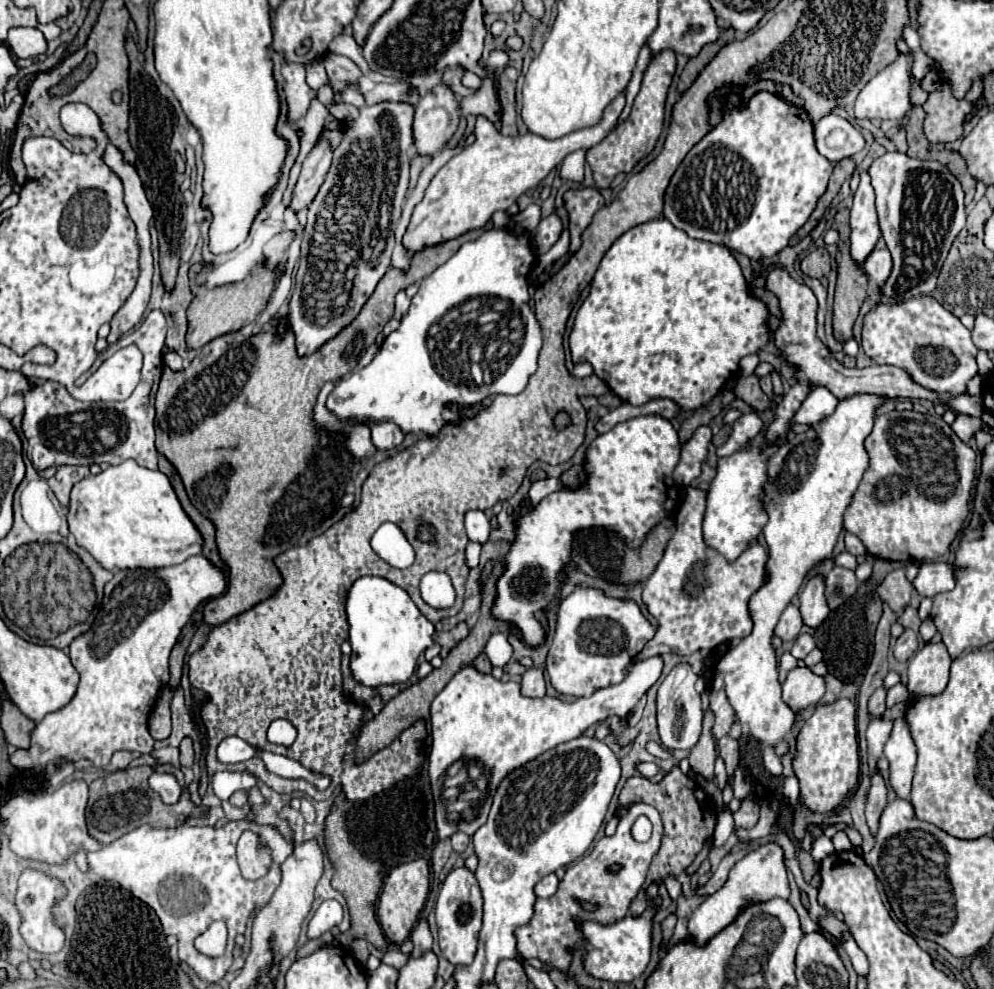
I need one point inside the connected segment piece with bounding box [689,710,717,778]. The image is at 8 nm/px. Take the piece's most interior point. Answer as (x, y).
(702, 757)

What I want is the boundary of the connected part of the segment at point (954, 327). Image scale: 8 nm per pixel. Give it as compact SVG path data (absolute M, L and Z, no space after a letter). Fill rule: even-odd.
M931 296L911 298L903 304L879 304L873 312L865 316L863 324L863 348L865 354L871 356L877 364L893 364L907 370L913 380L929 390L947 392L947 394L965 394L965 384L969 378L977 374L977 346L971 340L971 332L959 322L957 316L947 312L937 300Z

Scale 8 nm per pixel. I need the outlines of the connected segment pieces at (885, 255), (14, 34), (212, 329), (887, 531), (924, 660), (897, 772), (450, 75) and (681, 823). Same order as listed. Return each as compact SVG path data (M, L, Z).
M875 248L873 254L869 254L869 258L863 264L863 270L867 272L869 280L873 284L883 284L891 272L891 254L889 250L879 250Z
M13 28L5 44L15 52L17 58L35 58L47 50L47 42L37 28Z
M259 260L255 268L249 272L249 276L241 282L231 282L215 288L207 288L205 284L199 284L193 288L195 300L191 302L187 310L189 318L189 330L187 330L187 344L189 348L201 348L209 340L223 336L227 332L235 332L251 322L257 320L257 316L267 306L267 300L271 298L271 292L275 288L275 282L281 276L281 266L271 268L265 264L265 260Z
M889 412L875 418L875 428L865 440L869 452L869 468L845 512L845 530L859 536L867 552L883 560L923 560L935 562L949 552L951 542L957 538L969 516L971 486L975 480L977 454L971 446L953 434L943 418L925 416L919 412Z
M943 642L925 644L909 662L909 700L937 696L949 680L951 658Z
M905 718L895 720L883 756L891 764L889 784L895 788L899 798L907 798L911 790L911 778L915 772L917 748L913 746L913 736L909 734L909 726L905 726Z
M449 68L443 72L443 78L441 78L441 84L449 86L455 94L461 94L461 96L473 96L477 90L469 90L461 84L461 76L463 76L463 68Z
M673 766L661 782L651 782L643 776L631 776L621 794L619 794L619 800L617 800L617 810L615 814L619 814L621 808L627 808L635 802L645 802L645 804L651 804L659 810L661 818L663 818L663 826L665 826L665 834L663 834L663 842L661 842L661 848L659 852L653 856L653 864L651 864L651 870L649 870L649 876L641 888L641 892L637 894L637 898L631 902L629 906L629 914L641 914L641 910L645 910L647 904L647 888L651 884L663 884L663 880L667 876L673 876L677 878L681 874L681 870L685 870L695 854L703 848L703 844L713 836L713 828L715 828L715 820L711 820L711 832L709 832L709 826L707 826L707 820L705 820L705 808L701 806L701 800L711 800L687 774L683 774L677 766Z

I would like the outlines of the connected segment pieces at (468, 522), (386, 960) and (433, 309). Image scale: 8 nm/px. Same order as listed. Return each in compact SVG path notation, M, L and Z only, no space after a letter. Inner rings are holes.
M469 510L465 514L465 528L467 528L467 536L481 544L487 542L489 532L491 532L491 524L483 510Z
M391 948L391 950L385 952L385 956L383 956L381 962L383 962L383 964L389 964L389 966L393 966L393 968L401 968L407 960L409 960L409 956L405 956L405 954L401 954L399 950Z
M489 230L483 232L475 242L465 242L457 254L453 254L443 266L439 266L421 282L419 292L411 300L409 312L401 318L401 326L383 340L373 362L333 388L325 404L327 410L341 422L353 420L367 426L377 422L393 422L403 430L403 434L425 434L433 438L443 426L447 426L443 418L445 406L451 404L457 410L467 410L489 396L523 392L529 378L537 370L537 356L541 352L541 326L529 306L527 292L533 264L535 254L529 238L515 236L509 230ZM477 322L479 328L495 330L495 342L499 346L495 352L499 372L485 380L473 378L473 364L469 358L463 358L461 352L461 344L469 334L467 330L477 326Z

